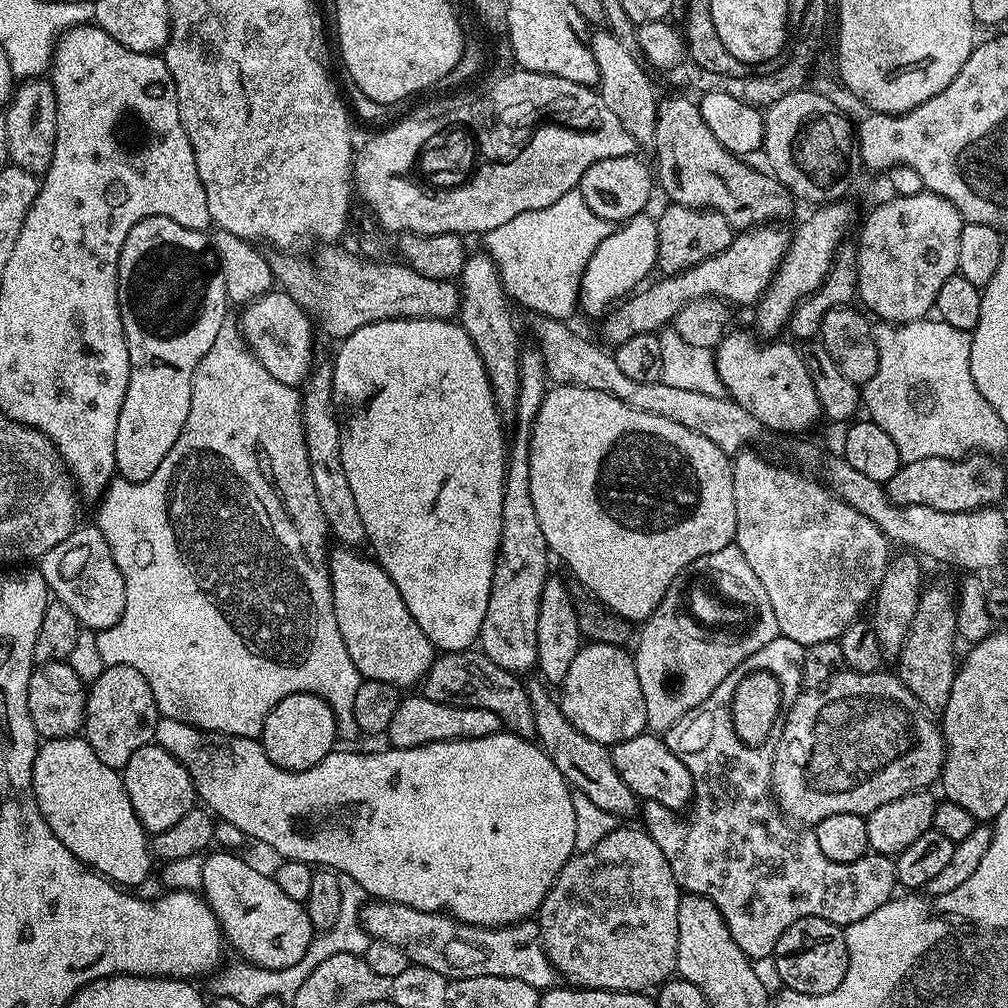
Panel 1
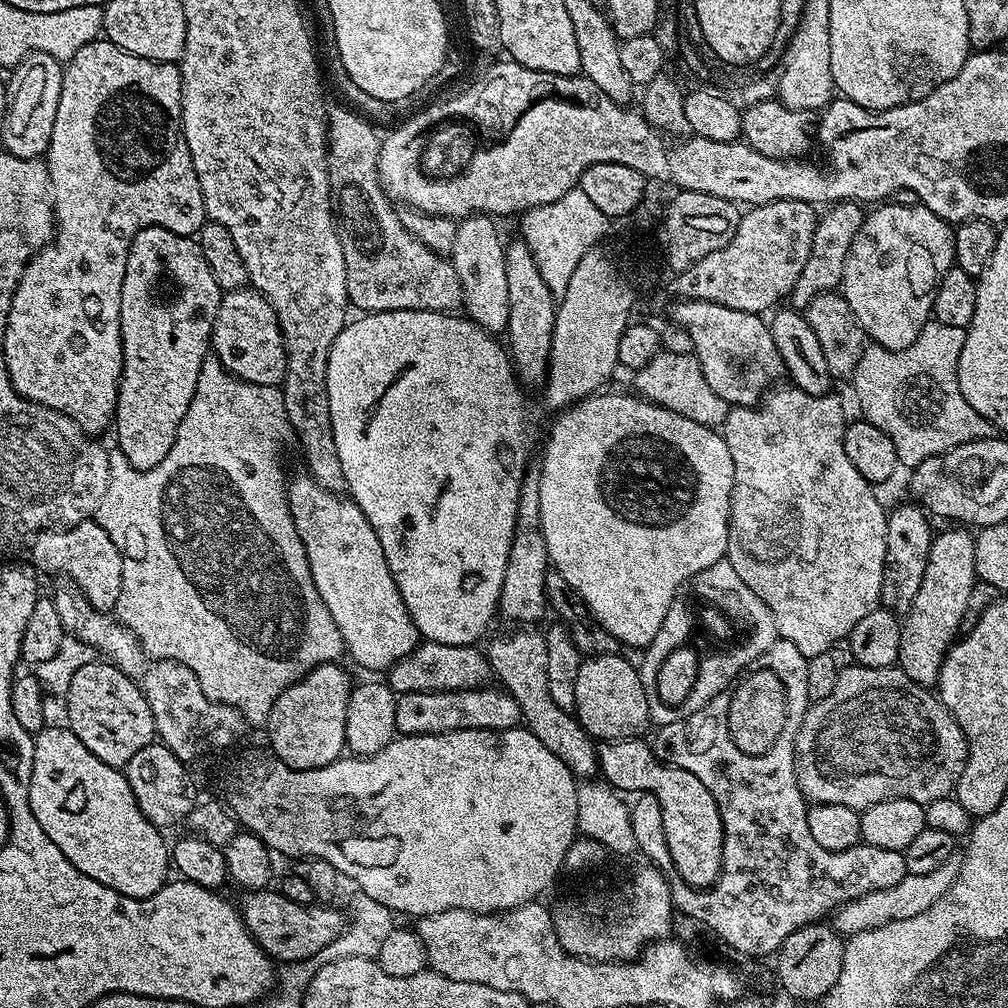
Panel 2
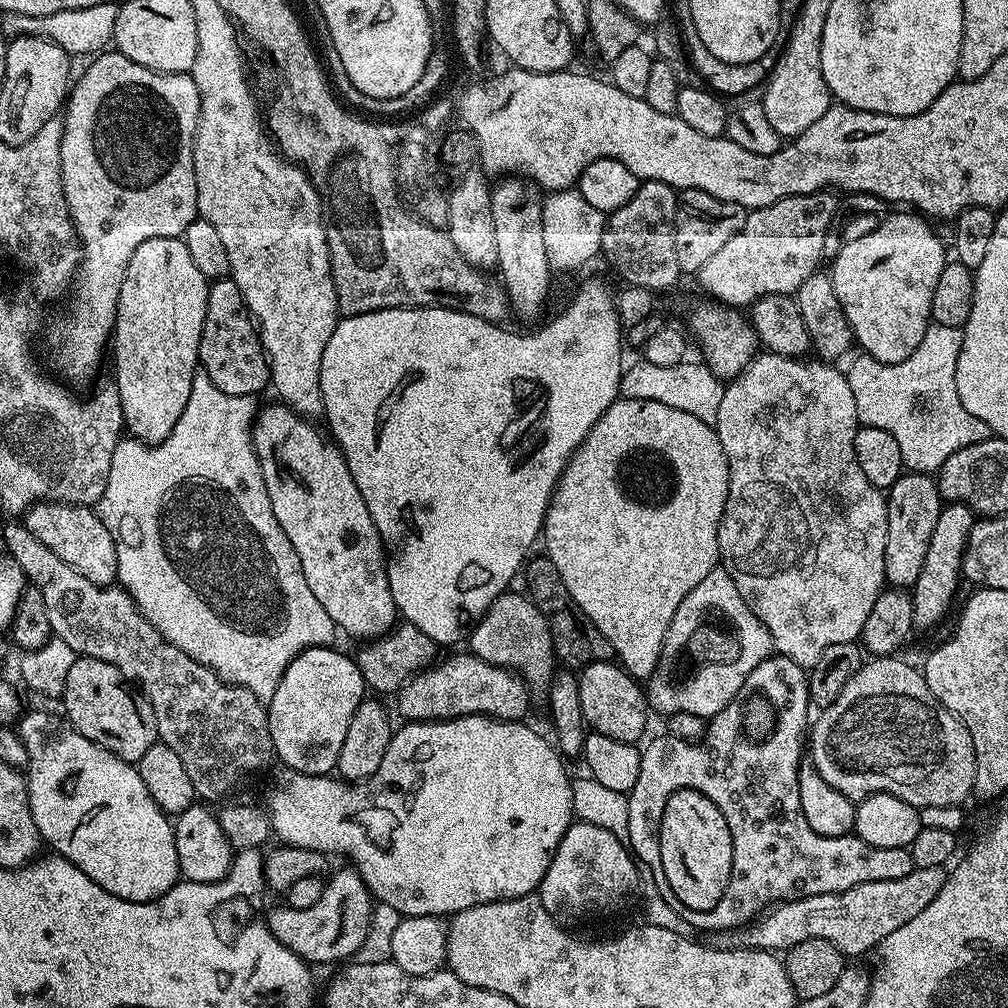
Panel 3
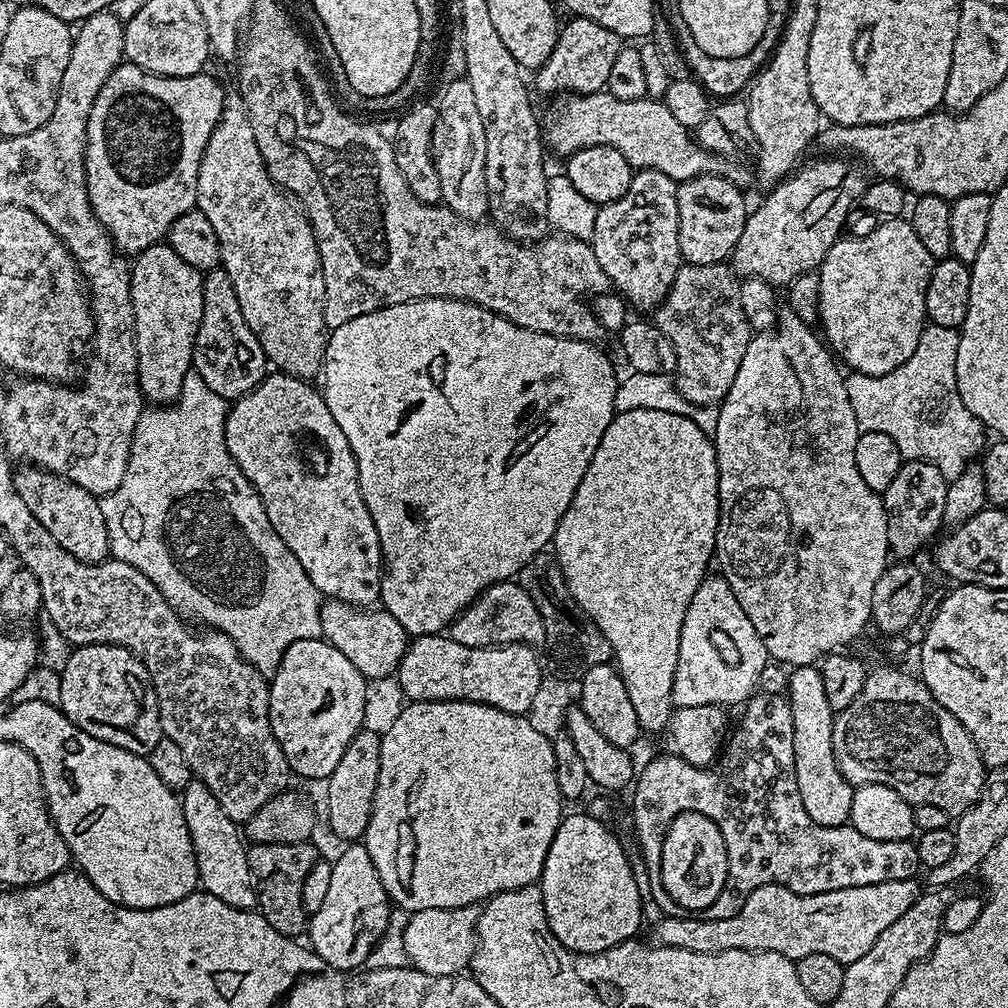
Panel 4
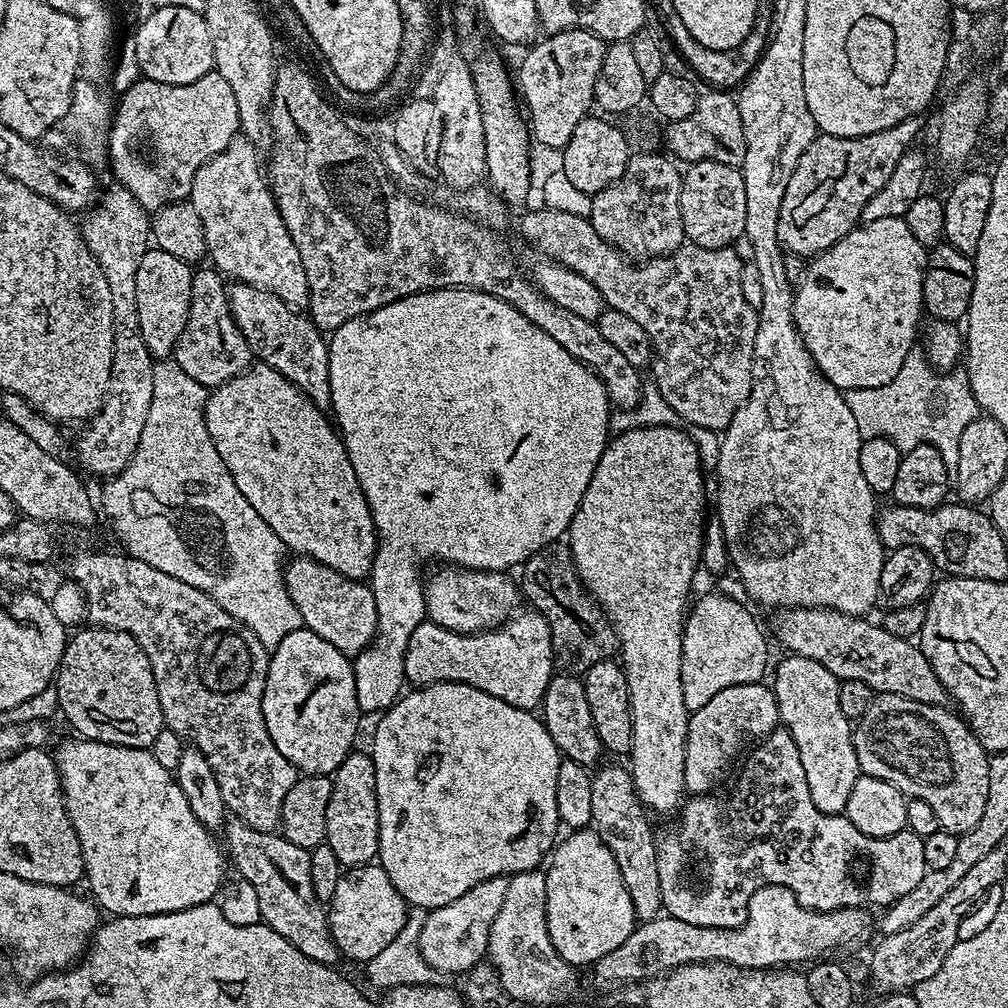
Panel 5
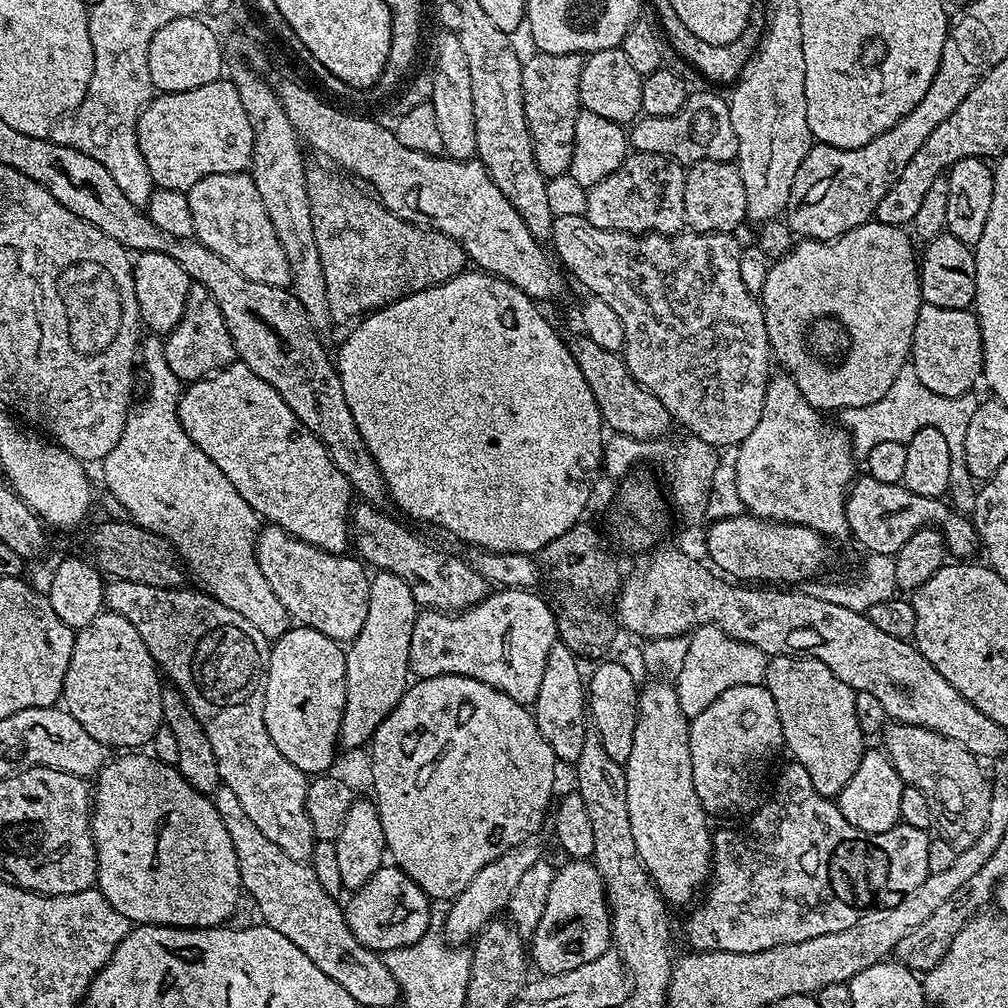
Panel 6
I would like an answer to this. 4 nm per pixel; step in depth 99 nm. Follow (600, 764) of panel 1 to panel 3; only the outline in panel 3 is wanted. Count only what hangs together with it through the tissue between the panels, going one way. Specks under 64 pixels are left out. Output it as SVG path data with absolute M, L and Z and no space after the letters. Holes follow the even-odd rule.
M503 592L488 607L483 618L473 626L466 644L472 647L469 648L471 655L497 664L499 668L515 670L533 697L544 698L548 695L548 687L552 685L553 675L558 668L550 626L546 626L542 610L538 610L538 606L534 606L527 595L517 592Z

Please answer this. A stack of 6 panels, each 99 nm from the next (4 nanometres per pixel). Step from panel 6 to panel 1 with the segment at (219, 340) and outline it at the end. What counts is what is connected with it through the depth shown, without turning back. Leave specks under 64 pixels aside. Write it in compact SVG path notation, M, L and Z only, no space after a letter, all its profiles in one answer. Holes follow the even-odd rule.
M273 290L267 292L265 296L253 300L251 304L243 305L241 312L244 313L241 314L240 320L238 319L238 327L240 333L244 335L244 340L248 343L248 351L254 354L254 358L258 358L258 362L262 362L262 366L266 366L266 371L272 377L278 378L278 382L293 386L303 385L314 367L314 359L312 360L312 328L308 325L309 313L306 310L306 313L304 313L300 302L297 297L291 296L289 292Z

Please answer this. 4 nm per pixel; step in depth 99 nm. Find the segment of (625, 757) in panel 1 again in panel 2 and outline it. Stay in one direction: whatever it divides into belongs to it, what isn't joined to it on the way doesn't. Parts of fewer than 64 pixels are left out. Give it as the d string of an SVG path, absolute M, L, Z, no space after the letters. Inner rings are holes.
M644 738L631 740L610 740L601 743L598 748L598 772L603 783L612 785L621 794L647 794L656 799L662 814L662 830L664 831L664 847L668 850L668 859L675 875L681 876L691 888L707 890L716 883L720 876L720 866L724 862L724 827L718 806L714 802L714 794L690 774L690 770L676 768L665 764L652 751L651 743Z

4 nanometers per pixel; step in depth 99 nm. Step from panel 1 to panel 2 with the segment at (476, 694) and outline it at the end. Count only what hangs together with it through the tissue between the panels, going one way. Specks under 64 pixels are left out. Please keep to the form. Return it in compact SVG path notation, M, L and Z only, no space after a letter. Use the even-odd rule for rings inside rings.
M424 640L406 658L387 669L386 682L397 694L405 692L465 692L485 687L490 680L488 657L471 644L450 646L437 640Z

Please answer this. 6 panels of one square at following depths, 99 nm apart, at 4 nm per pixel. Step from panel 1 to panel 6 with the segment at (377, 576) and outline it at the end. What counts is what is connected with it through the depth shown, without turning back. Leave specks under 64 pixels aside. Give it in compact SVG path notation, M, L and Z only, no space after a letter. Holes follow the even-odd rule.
M234 362L221 372L206 376L203 380L189 383L181 391L180 402L176 405L176 413L180 416L182 430L188 437L230 478L230 486L246 498L246 502L256 511L257 516L268 524L276 524L279 528L296 536L310 546L318 546L327 552L344 554L350 548L350 509L354 504L354 493L350 482L346 482L346 474L334 466L326 446L282 402L282 394L270 386L254 370L244 364Z

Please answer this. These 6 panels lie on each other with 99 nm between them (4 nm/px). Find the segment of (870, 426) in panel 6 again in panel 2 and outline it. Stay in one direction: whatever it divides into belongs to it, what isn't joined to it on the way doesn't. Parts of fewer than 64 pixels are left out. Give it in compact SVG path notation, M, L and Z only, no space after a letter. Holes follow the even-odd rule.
M935 322L925 323L924 328L913 344L908 344L906 350L891 352L881 344L869 343L864 351L862 362L856 367L854 383L856 383L856 400L860 403L863 419L868 420L882 434L890 434L894 446L901 458L916 456L937 456L957 448L971 440L979 440L991 436L994 426L966 398L962 398L962 390L958 386L958 358L962 354L965 329L958 326L946 326Z

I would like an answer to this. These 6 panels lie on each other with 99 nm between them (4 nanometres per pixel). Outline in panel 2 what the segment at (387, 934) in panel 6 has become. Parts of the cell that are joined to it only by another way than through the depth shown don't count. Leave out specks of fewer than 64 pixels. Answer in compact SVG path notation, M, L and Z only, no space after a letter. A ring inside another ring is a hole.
M252 890L242 903L244 925L248 933L258 942L258 946L276 962L295 962L308 960L322 946L339 936L346 927L345 917L334 906L309 906L290 902L276 890Z

